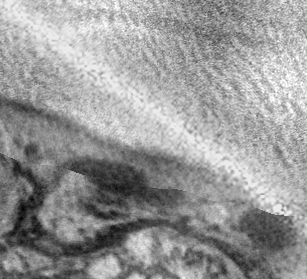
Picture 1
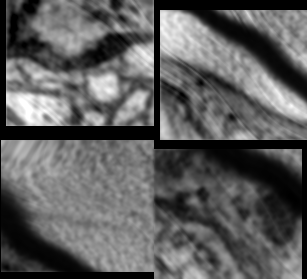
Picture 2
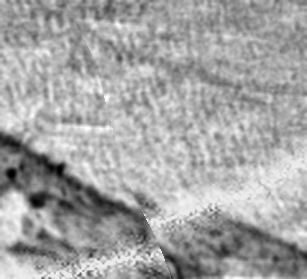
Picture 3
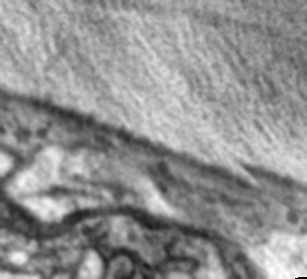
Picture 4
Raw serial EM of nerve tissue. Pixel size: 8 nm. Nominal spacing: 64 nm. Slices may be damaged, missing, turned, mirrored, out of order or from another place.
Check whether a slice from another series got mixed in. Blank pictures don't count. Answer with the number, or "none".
none

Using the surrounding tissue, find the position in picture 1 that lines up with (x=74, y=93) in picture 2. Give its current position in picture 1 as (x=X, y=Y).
(x=74, y=277)

